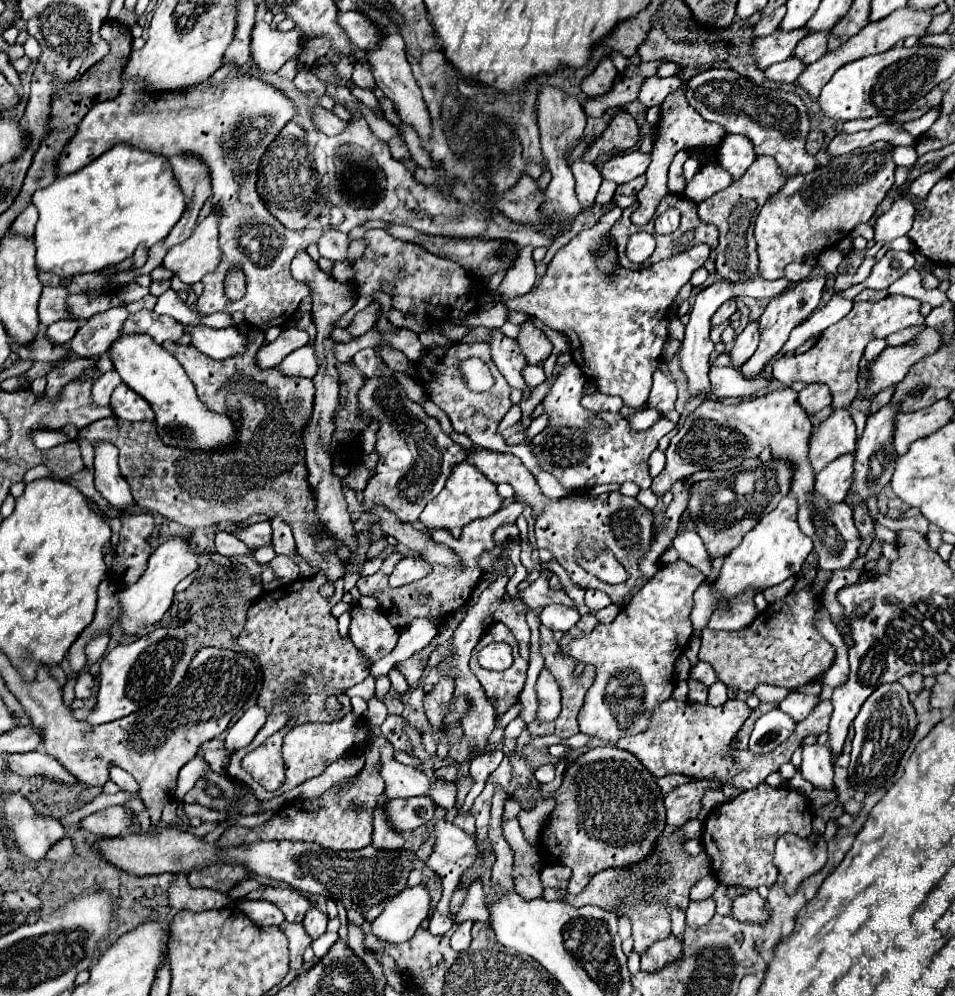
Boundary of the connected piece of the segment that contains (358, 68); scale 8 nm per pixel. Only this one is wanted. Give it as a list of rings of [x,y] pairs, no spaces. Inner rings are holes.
[[[357,59],[357,61],[353,63],[353,67],[355,67],[355,71],[353,71],[353,83],[359,85],[359,87],[363,87],[363,89],[375,91],[375,81],[373,81],[373,77],[371,77],[371,69],[369,69],[367,61]]]

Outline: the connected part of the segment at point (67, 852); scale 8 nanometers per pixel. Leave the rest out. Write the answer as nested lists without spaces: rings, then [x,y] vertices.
[[[63,837],[63,839],[59,839],[59,841],[47,851],[45,859],[49,859],[49,861],[57,861],[57,859],[67,861],[71,855],[75,855],[75,847],[73,847],[73,843],[71,843],[67,837]]]

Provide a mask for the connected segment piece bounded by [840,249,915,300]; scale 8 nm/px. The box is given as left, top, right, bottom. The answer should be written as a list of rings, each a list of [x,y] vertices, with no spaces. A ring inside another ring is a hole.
[[[889,249],[875,263],[871,275],[865,281],[840,292],[840,294],[847,300],[853,300],[864,289],[887,289],[893,281],[903,277],[913,265],[915,265],[915,259],[911,253]]]

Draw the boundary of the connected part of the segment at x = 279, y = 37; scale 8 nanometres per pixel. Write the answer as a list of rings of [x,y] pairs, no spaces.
[[[257,21],[251,31],[251,57],[259,73],[275,73],[289,59],[301,55],[301,31],[291,29],[287,33],[273,29],[265,21]]]

